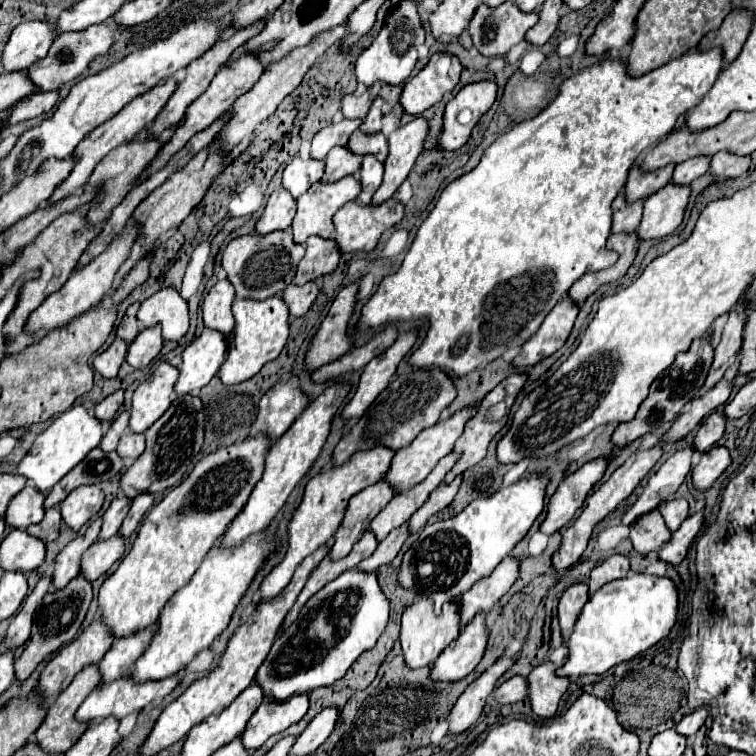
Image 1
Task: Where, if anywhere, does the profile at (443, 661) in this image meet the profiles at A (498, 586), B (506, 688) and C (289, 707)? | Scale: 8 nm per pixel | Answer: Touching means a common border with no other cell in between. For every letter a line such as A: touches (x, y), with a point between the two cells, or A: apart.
A: touches (473, 617)
B: apart
C: apart

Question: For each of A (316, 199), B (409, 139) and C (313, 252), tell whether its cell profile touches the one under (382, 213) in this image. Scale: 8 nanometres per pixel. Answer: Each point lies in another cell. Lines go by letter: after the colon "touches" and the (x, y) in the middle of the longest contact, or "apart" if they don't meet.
A: touches (336, 212)
B: touches (382, 202)
C: touches (337, 244)

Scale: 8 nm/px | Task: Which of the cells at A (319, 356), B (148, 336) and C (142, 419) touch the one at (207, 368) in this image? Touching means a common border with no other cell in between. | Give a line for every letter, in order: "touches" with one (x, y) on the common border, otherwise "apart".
A: apart
B: apart
C: touches (176, 380)

